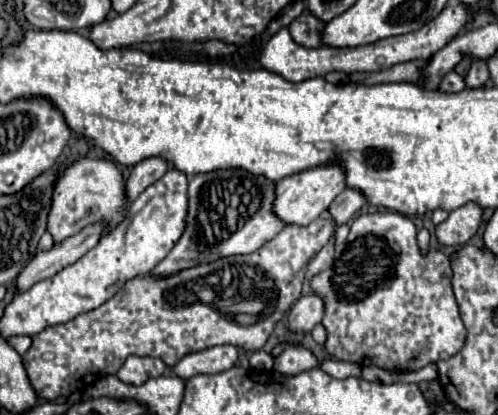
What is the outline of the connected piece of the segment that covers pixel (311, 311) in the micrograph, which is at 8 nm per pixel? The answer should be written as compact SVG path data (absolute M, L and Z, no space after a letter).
M318 294L300 296L290 314L288 314L288 328L294 332L310 332L324 316L324 300Z

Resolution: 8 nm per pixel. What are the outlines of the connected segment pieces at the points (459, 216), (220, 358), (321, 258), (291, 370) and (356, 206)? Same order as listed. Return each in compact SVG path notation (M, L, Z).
M468 202L450 212L448 220L444 220L436 228L436 236L440 244L446 246L462 246L466 244L480 228L482 222L482 208L476 202Z
M224 344L224 346L212 346L204 352L192 352L184 356L176 366L176 376L188 380L198 374L218 374L224 370L230 370L236 364L236 346Z
M334 238L316 254L316 258L306 266L306 278L312 278L316 274L320 274L322 270L326 270L332 264L332 256L334 256Z
M302 346L286 348L274 360L274 370L284 374L284 376L296 376L296 374L300 374L304 370L310 370L310 368L316 368L316 366L318 366L318 358Z
M344 188L336 200L330 204L330 214L336 220L336 224L346 224L362 206L366 204L366 196L360 190Z

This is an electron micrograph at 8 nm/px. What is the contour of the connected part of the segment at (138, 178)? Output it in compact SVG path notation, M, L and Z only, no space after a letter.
M154 156L154 158L146 158L142 162L138 162L126 182L126 194L128 194L128 200L132 202L144 188L148 188L150 184L154 184L160 176L164 176L164 172L170 168L170 164L160 158L160 156Z

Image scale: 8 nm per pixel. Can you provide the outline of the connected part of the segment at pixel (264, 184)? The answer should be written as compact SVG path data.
M242 168L212 170L190 176L188 186L188 220L186 232L176 248L152 270L152 274L176 274L196 264L212 262L224 256L250 254L260 244L272 240L286 224L274 214L276 184L266 176L250 174Z

